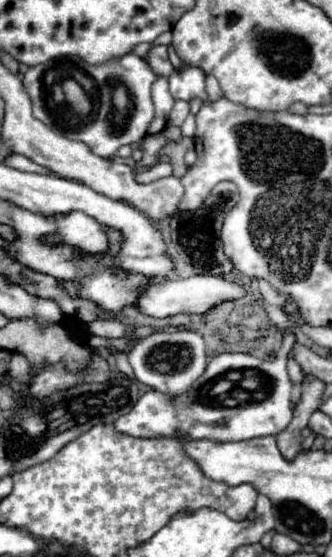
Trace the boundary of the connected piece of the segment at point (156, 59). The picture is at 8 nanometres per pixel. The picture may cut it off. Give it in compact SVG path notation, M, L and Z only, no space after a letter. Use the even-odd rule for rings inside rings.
M151 45L145 61L153 69L153 73L157 73L157 75L169 77L175 71L173 65L169 63L169 59L167 59L167 47L165 45Z

